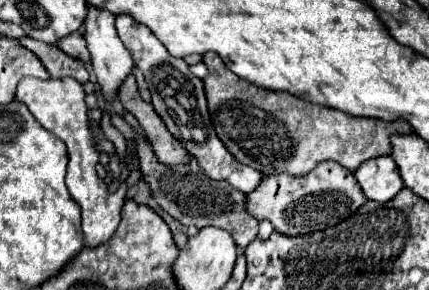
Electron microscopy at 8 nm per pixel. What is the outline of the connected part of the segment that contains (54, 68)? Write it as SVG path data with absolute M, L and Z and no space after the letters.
M30 37L20 39L20 43L26 49L30 49L44 63L44 67L48 69L48 73L52 77L72 77L72 79L76 79L80 83L86 83L88 81L88 71L86 71L84 61L78 61L78 59L68 57L56 45L34 41Z

